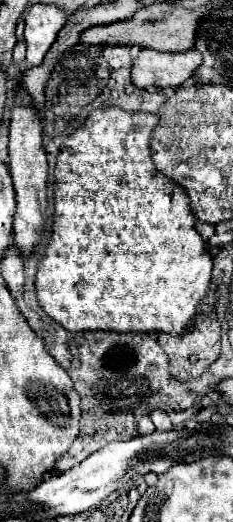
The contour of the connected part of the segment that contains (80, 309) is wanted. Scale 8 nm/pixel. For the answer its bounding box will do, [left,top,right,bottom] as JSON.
[37,108,213,334]

